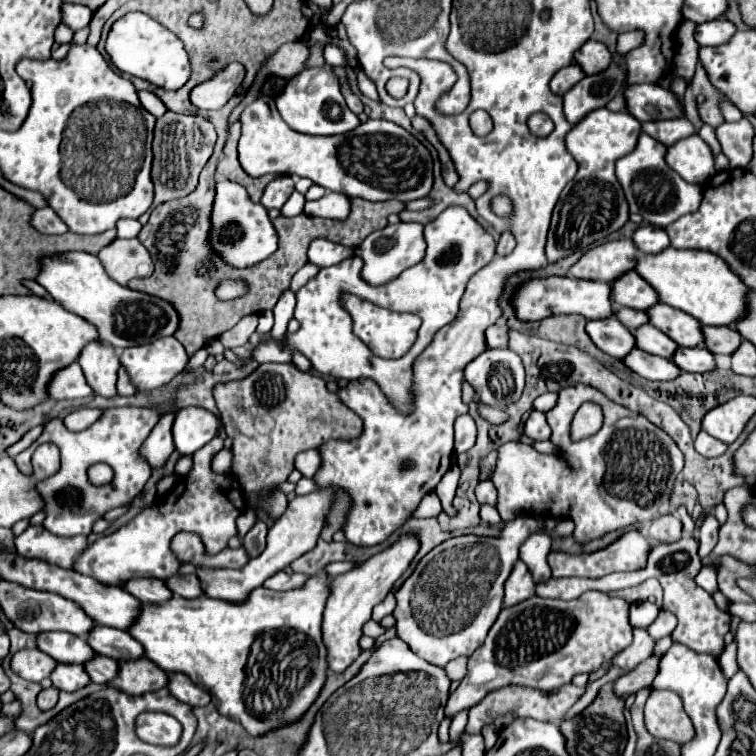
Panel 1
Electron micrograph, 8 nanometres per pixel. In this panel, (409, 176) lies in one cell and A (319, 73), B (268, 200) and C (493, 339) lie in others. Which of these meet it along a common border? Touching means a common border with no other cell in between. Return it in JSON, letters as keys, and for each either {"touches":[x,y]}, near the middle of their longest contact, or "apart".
{"A":{"touches":[307,133]},"B":{"touches":[287,174]},"C":"apart"}

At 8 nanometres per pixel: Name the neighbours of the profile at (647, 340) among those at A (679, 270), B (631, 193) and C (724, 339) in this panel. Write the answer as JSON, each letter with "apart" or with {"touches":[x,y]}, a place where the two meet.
{"A":"apart","B":"apart","C":"apart"}

